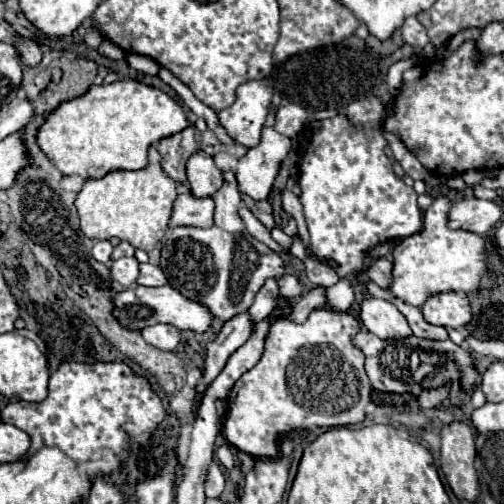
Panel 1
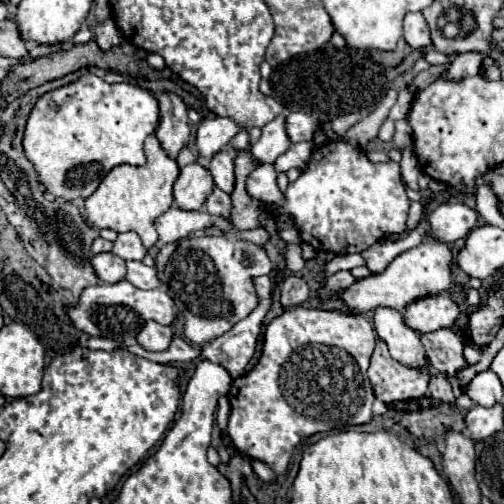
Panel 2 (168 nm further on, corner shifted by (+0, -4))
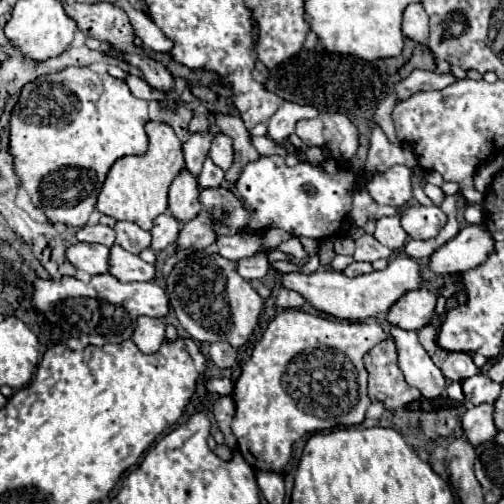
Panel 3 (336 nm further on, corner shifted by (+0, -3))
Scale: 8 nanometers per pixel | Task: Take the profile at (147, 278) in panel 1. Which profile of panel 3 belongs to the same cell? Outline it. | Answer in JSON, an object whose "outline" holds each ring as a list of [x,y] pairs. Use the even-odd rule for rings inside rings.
{"outline":[[[117,244],[111,248],[109,266],[109,272],[121,282],[151,282],[155,278],[155,266],[143,262],[135,254],[129,254]]]}

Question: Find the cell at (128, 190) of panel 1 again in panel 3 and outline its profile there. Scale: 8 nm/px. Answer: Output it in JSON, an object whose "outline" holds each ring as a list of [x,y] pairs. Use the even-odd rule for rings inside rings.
{"outline":[[[147,122],[145,132],[149,136],[149,150],[145,156],[119,158],[111,166],[107,180],[97,196],[97,210],[115,220],[129,220],[143,230],[151,230],[153,218],[167,210],[169,186],[181,168],[185,168],[185,160],[181,152],[181,140],[175,136],[169,124]]]}

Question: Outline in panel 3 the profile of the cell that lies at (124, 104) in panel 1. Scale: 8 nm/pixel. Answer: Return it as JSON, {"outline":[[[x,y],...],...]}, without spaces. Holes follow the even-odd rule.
{"outline":[[[65,68],[41,76],[21,90],[21,98],[11,114],[11,154],[15,158],[15,172],[35,206],[43,208],[53,224],[85,226],[115,160],[123,156],[143,156],[147,152],[147,108],[149,102],[133,96],[125,80],[113,78],[111,74],[97,74],[91,68]]]}

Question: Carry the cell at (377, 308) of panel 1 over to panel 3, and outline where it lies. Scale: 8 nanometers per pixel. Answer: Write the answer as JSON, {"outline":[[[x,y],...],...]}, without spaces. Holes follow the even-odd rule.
{"outline":[[[391,326],[389,332],[395,340],[397,362],[407,384],[419,388],[425,398],[439,396],[445,390],[447,380],[441,370],[437,370],[437,366],[431,362],[425,348],[419,344],[417,332],[407,332],[397,326]]]}

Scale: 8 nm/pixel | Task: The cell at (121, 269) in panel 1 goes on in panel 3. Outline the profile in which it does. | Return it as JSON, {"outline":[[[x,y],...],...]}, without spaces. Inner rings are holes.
{"outline":[[[77,242],[67,250],[67,258],[77,270],[89,272],[91,276],[109,272],[109,248],[107,246]]]}

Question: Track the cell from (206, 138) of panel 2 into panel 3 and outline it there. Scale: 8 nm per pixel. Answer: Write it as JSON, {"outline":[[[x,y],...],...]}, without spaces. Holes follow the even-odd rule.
{"outline":[[[207,130],[207,132],[195,132],[191,134],[191,138],[183,144],[183,156],[185,156],[185,168],[199,176],[201,168],[203,168],[203,162],[207,160],[209,156],[209,148],[211,148],[211,142],[215,138],[215,130]]]}

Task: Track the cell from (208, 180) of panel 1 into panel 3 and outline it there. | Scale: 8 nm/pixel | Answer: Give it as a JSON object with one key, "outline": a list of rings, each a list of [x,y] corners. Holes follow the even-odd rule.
{"outline":[[[181,170],[169,188],[169,212],[177,220],[187,222],[195,218],[201,208],[197,178],[189,170]]]}

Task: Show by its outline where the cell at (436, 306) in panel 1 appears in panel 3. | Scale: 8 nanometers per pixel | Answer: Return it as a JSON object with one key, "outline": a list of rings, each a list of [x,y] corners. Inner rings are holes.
{"outline":[[[425,288],[413,290],[391,306],[387,320],[393,326],[417,332],[435,318],[435,302],[437,302],[437,294]]]}

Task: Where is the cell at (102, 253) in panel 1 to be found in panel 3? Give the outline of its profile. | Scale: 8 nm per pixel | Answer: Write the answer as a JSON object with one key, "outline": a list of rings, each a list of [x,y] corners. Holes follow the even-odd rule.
{"outline":[[[103,224],[83,226],[81,230],[77,230],[77,240],[79,240],[79,242],[105,244],[107,248],[111,248],[111,246],[115,244],[115,232],[113,232],[113,228],[107,228],[107,226],[103,226]]]}

